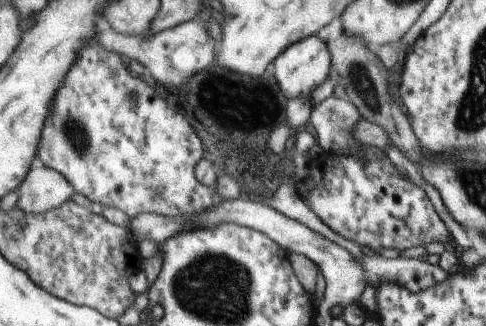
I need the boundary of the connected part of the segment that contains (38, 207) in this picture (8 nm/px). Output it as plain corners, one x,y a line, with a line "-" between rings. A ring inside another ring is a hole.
46,166
31,168
19,187
18,208
34,213
43,213
62,206
75,192
69,180

